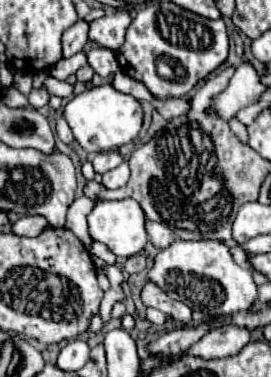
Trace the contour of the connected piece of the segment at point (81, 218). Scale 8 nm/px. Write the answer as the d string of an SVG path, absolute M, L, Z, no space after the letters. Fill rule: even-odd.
M75 202L69 206L67 210L67 224L65 228L69 228L79 240L85 240L85 238L91 238L89 232L87 232L87 214L89 212L75 212L79 210L79 204L75 206Z

